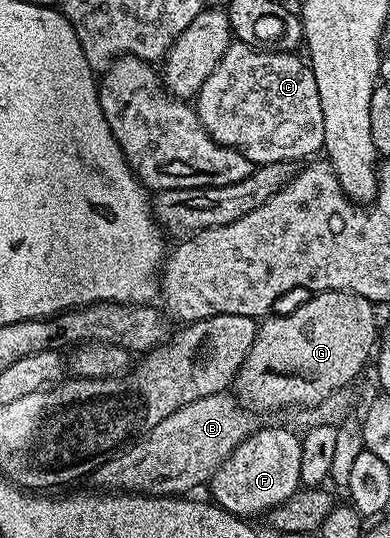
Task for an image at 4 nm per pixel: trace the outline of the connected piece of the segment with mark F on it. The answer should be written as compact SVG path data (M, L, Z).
M282 427L257 428L218 467L210 482L211 500L221 509L241 519L253 519L278 507L301 488L302 439Z

